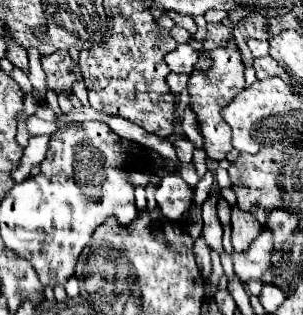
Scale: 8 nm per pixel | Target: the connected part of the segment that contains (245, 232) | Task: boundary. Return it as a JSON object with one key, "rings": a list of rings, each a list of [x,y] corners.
{"rings":[[[237,207],[231,209],[231,241],[237,253],[243,253],[245,249],[249,249],[251,241],[257,237],[261,229],[263,227],[251,213],[245,213]]]}

